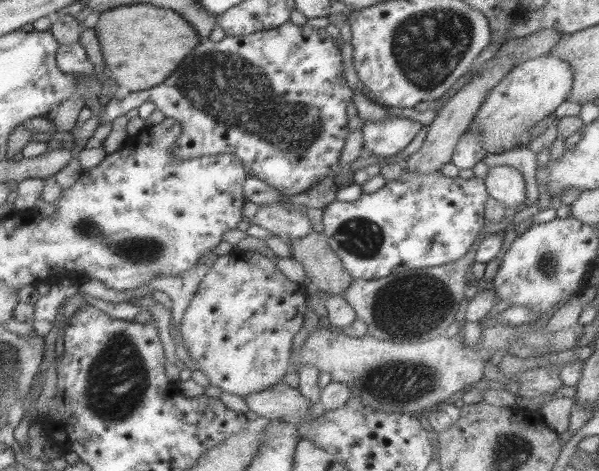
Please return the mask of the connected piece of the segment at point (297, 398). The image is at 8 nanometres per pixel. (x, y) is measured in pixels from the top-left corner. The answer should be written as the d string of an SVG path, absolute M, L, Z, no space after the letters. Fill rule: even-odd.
M283 381L275 383L268 389L248 393L242 399L250 411L272 421L280 419L283 422L296 423L302 421L310 409L306 398L300 394L298 388L292 388Z

